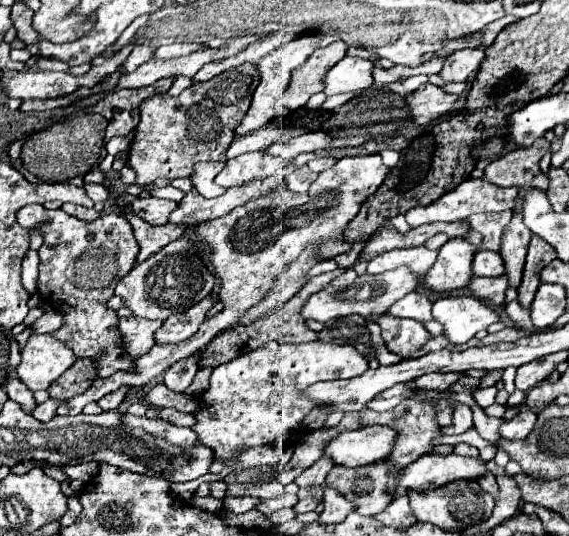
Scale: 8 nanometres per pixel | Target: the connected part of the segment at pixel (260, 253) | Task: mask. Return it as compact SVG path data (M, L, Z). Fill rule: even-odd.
M360 155L360 157L344 157L334 167L326 169L318 175L318 179L310 185L306 193L292 193L290 189L278 189L270 195L258 197L232 209L228 215L196 225L198 237L212 249L212 265L218 279L222 279L220 297L224 303L224 311L216 317L208 317L196 335L188 337L184 343L172 345L154 345L148 355L136 359L136 371L116 371L108 379L94 379L92 387L68 401L62 401L56 409L56 415L78 415L84 405L98 401L100 397L116 391L120 385L142 387L158 379L172 363L192 355L192 351L204 349L212 337L216 337L222 329L236 323L236 319L256 305L274 285L276 277L288 269L288 265L304 251L308 245L318 245L320 259L334 259L336 255L350 251L352 243L344 239L334 239L334 233L344 231L346 225L356 217L364 199L380 187L384 177L388 175L388 167L382 163L380 155Z

